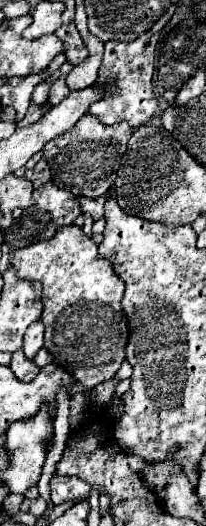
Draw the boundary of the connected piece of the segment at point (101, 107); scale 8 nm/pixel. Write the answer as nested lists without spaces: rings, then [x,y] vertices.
[[[151,31],[143,33],[139,39],[131,43],[105,43],[103,65],[99,69],[99,85],[109,85],[109,95],[91,105],[89,113],[99,117],[103,123],[121,123],[127,121],[133,127],[141,127],[147,123],[157,111],[157,99],[153,93],[153,69],[155,69],[156,46],[160,34]]]

